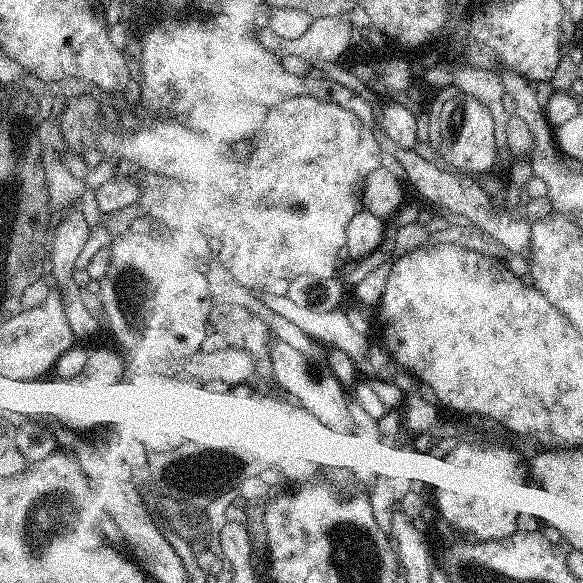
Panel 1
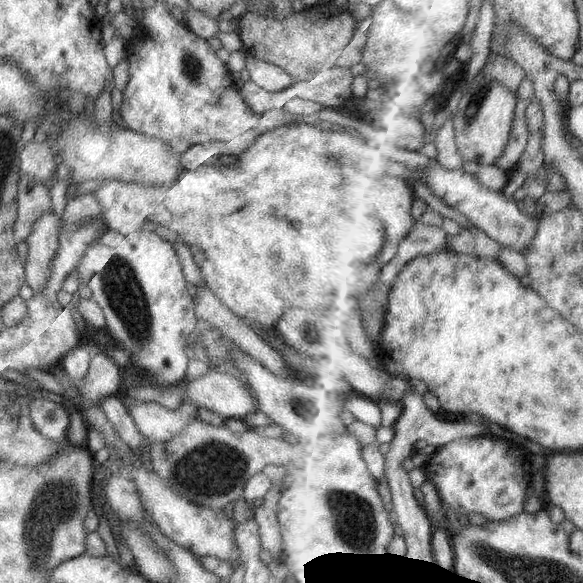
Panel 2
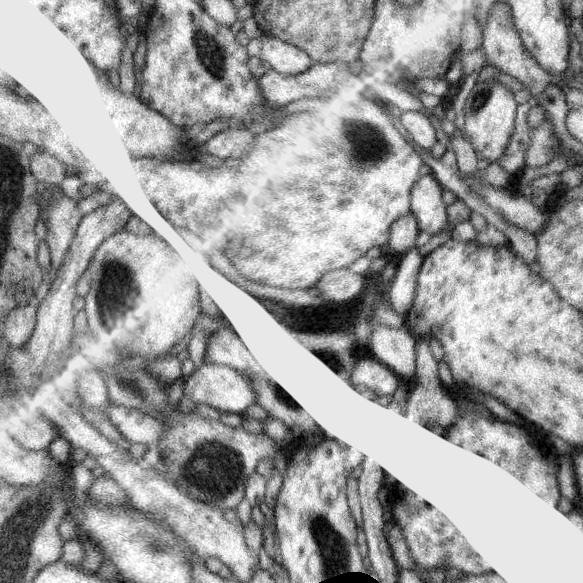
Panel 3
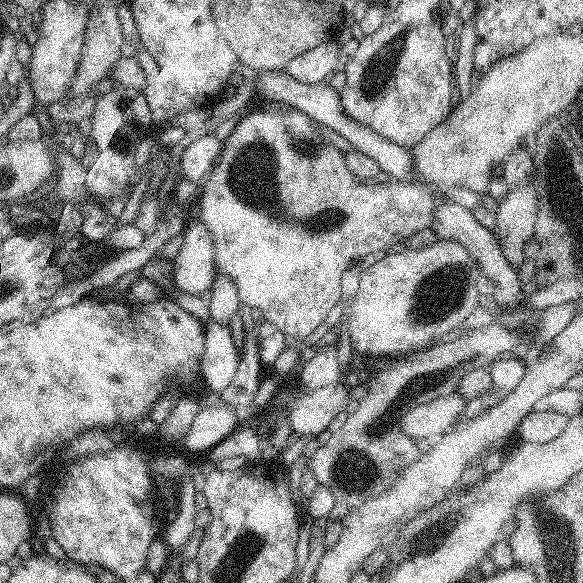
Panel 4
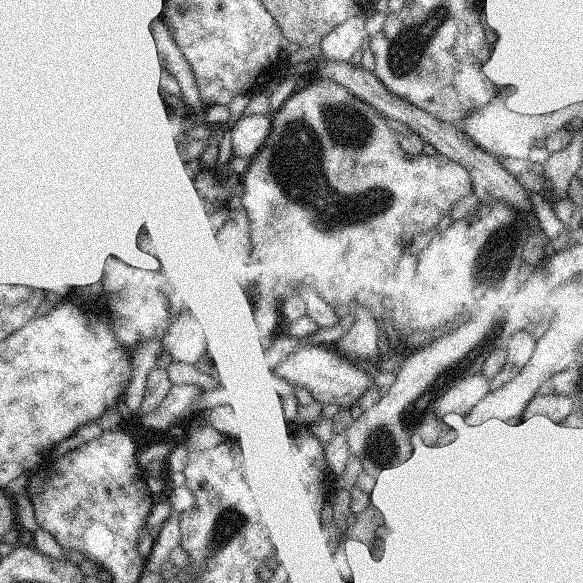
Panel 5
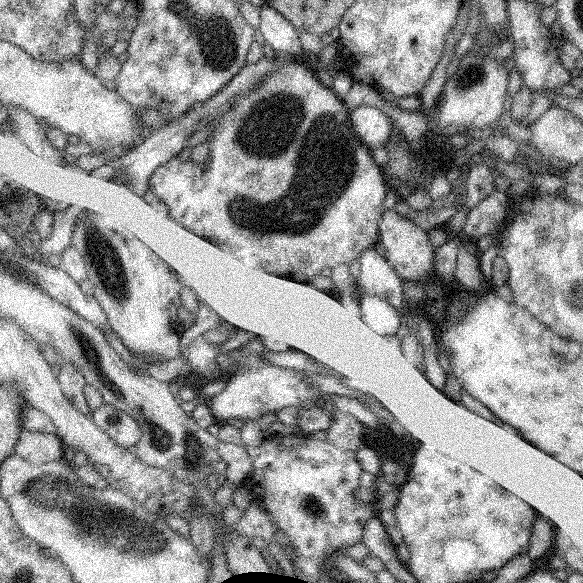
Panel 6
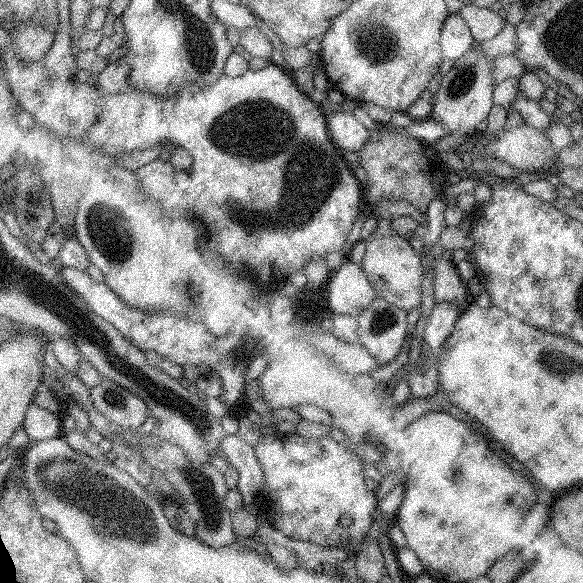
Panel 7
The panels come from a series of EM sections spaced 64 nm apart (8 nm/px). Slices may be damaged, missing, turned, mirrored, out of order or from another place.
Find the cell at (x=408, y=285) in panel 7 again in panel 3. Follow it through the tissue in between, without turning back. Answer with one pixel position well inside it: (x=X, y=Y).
(x=429, y=206)

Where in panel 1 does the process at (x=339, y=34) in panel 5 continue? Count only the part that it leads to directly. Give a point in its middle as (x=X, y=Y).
(x=291, y=24)

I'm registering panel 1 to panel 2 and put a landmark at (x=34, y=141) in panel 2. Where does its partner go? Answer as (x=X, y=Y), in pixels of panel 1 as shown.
(x=52, y=123)

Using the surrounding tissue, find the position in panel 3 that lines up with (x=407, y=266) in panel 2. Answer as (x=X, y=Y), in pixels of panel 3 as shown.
(x=437, y=248)

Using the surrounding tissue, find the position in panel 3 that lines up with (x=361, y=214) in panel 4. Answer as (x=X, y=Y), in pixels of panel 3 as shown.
(x=211, y=195)

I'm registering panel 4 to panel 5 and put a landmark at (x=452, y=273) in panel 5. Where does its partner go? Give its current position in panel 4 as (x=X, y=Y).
(x=397, y=291)

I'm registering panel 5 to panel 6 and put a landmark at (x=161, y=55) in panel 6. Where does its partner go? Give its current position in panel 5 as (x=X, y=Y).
(x=459, y=59)

